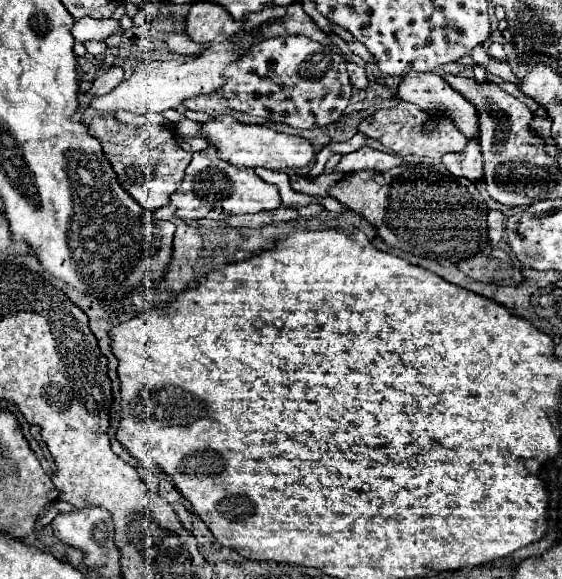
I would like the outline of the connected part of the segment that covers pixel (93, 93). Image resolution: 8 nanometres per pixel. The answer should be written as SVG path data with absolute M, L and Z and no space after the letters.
M112 67L106 75L102 75L102 77L98 77L94 83L92 83L92 87L90 87L90 91L86 93L86 95L90 95L90 97L100 97L100 95L106 95L106 93L110 93L120 81L122 81L122 77L124 77L124 71L120 69L120 67Z

